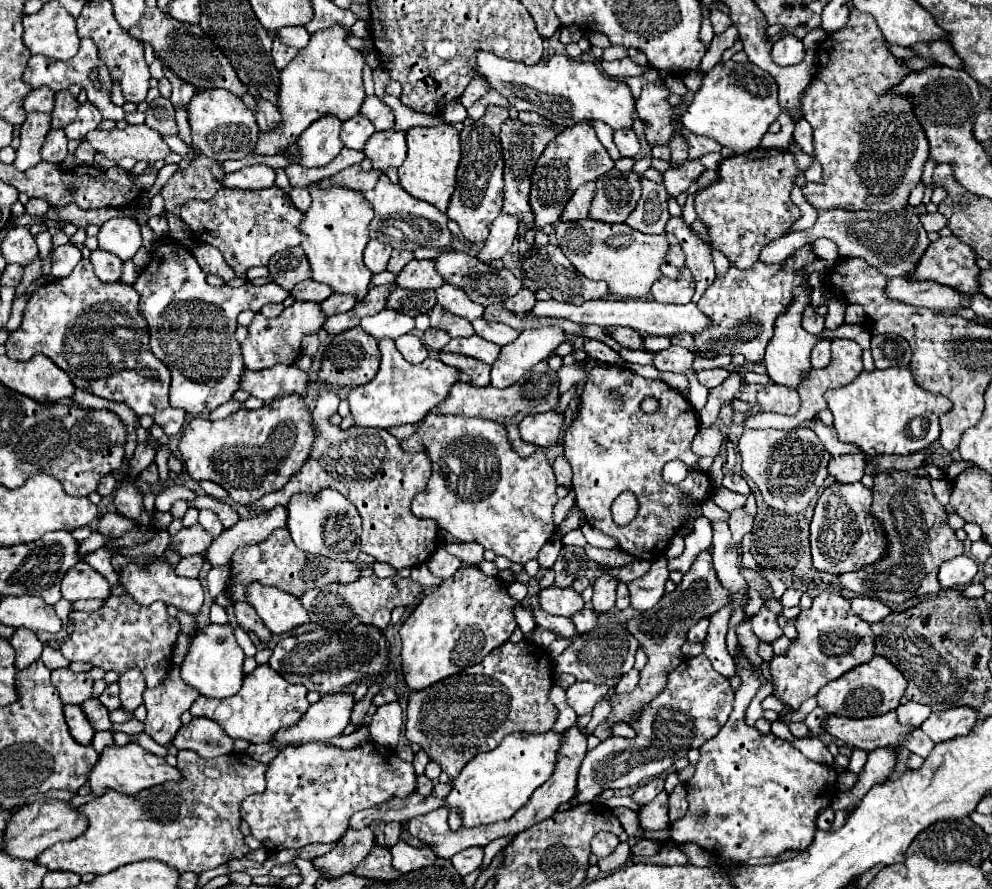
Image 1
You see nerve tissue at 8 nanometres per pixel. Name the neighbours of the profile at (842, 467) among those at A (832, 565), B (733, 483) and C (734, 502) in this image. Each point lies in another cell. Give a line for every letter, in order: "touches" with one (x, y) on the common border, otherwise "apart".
A: touches (847, 483)
B: apart
C: apart

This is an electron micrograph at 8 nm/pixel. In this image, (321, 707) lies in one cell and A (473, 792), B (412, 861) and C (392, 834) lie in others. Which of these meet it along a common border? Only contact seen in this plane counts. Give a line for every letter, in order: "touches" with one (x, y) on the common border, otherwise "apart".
A: apart
B: apart
C: apart

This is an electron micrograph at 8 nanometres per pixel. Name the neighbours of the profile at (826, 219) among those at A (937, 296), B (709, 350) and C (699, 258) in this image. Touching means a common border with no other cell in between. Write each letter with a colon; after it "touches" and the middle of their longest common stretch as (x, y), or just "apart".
A: touches (898, 277)
B: touches (787, 256)
C: apart

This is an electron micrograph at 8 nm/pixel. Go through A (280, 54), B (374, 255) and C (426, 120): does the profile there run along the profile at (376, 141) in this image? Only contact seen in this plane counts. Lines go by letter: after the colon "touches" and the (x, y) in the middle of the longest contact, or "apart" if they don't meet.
A: apart
B: apart
C: touches (398, 130)

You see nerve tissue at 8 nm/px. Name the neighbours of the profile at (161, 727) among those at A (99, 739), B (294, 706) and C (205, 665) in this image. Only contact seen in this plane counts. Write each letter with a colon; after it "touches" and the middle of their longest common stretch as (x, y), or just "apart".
A: apart
B: touches (194, 701)
C: touches (186, 683)

